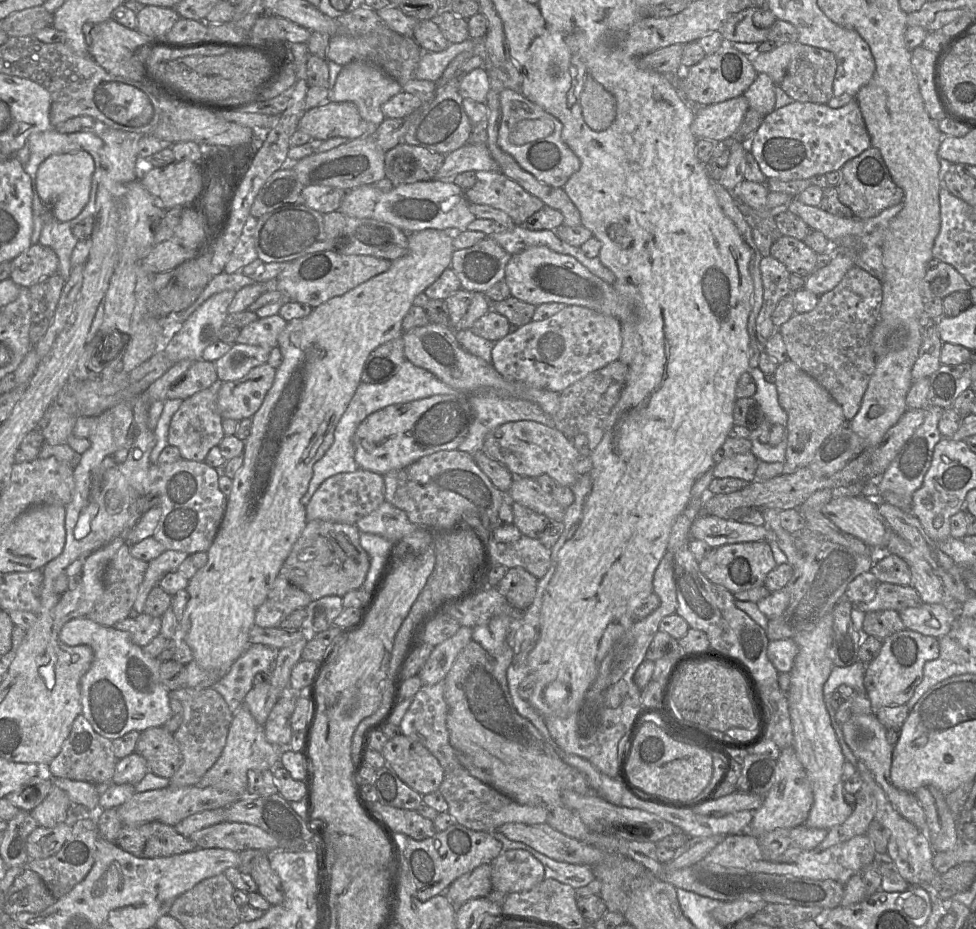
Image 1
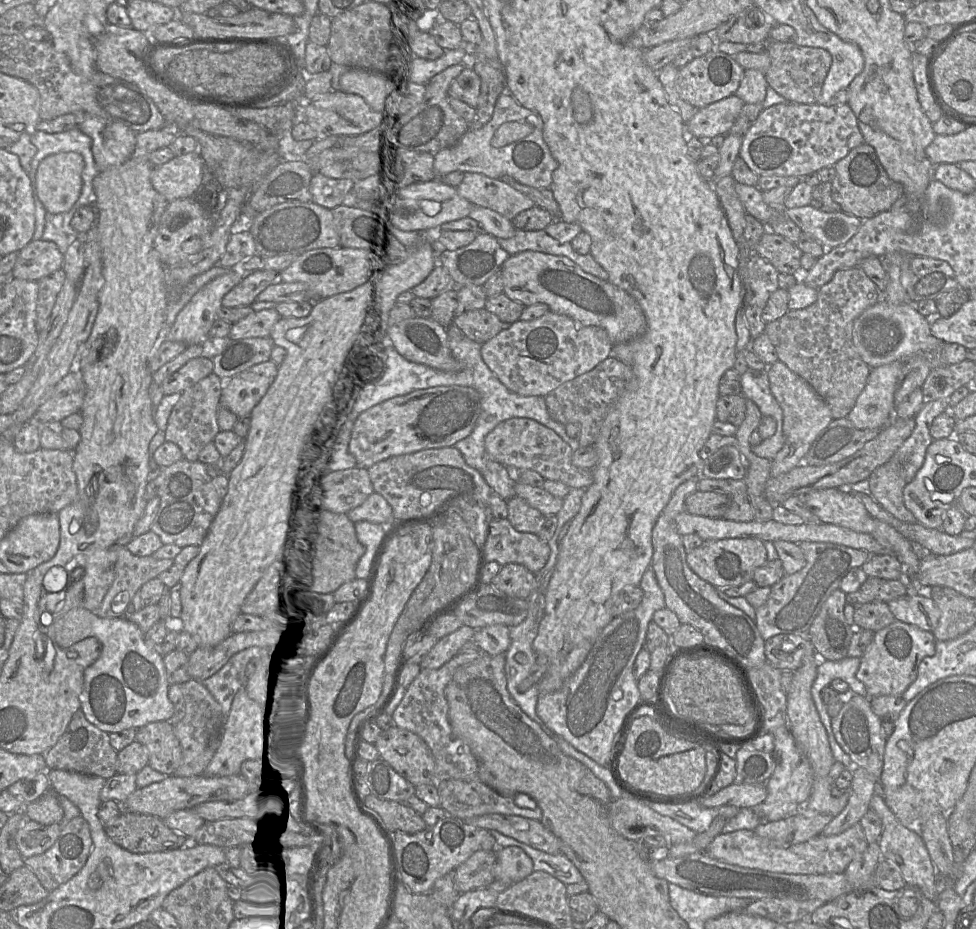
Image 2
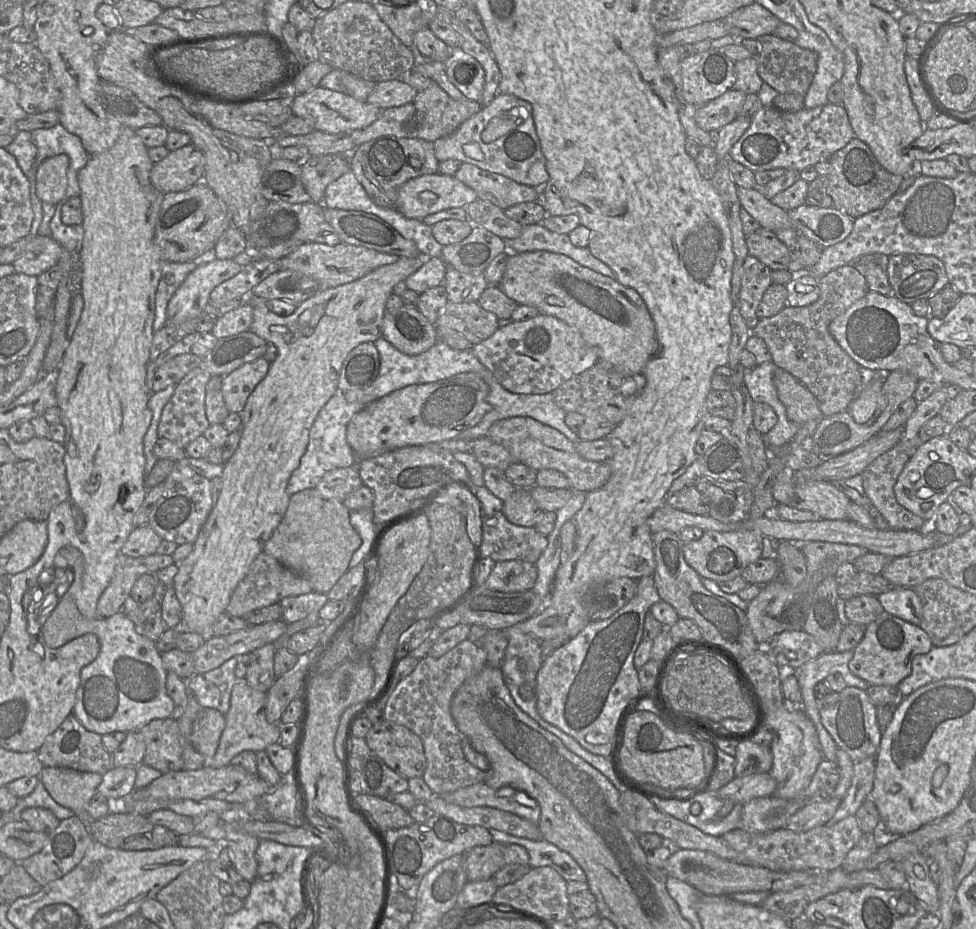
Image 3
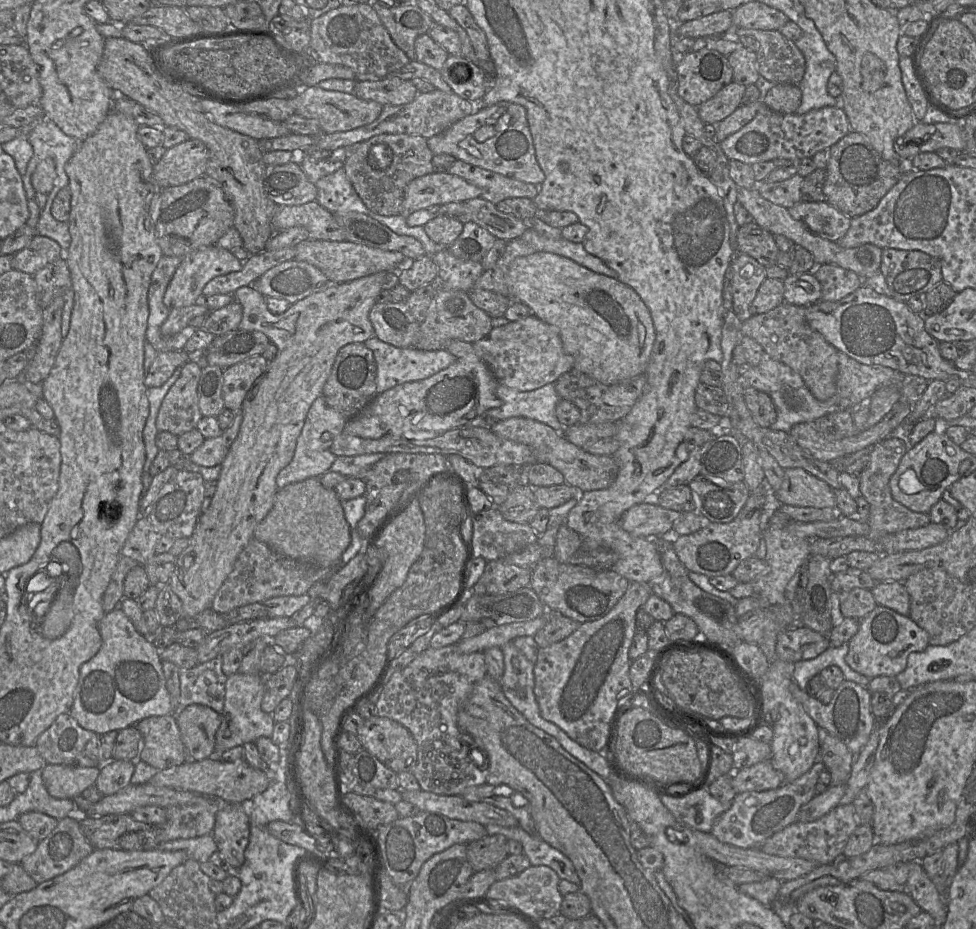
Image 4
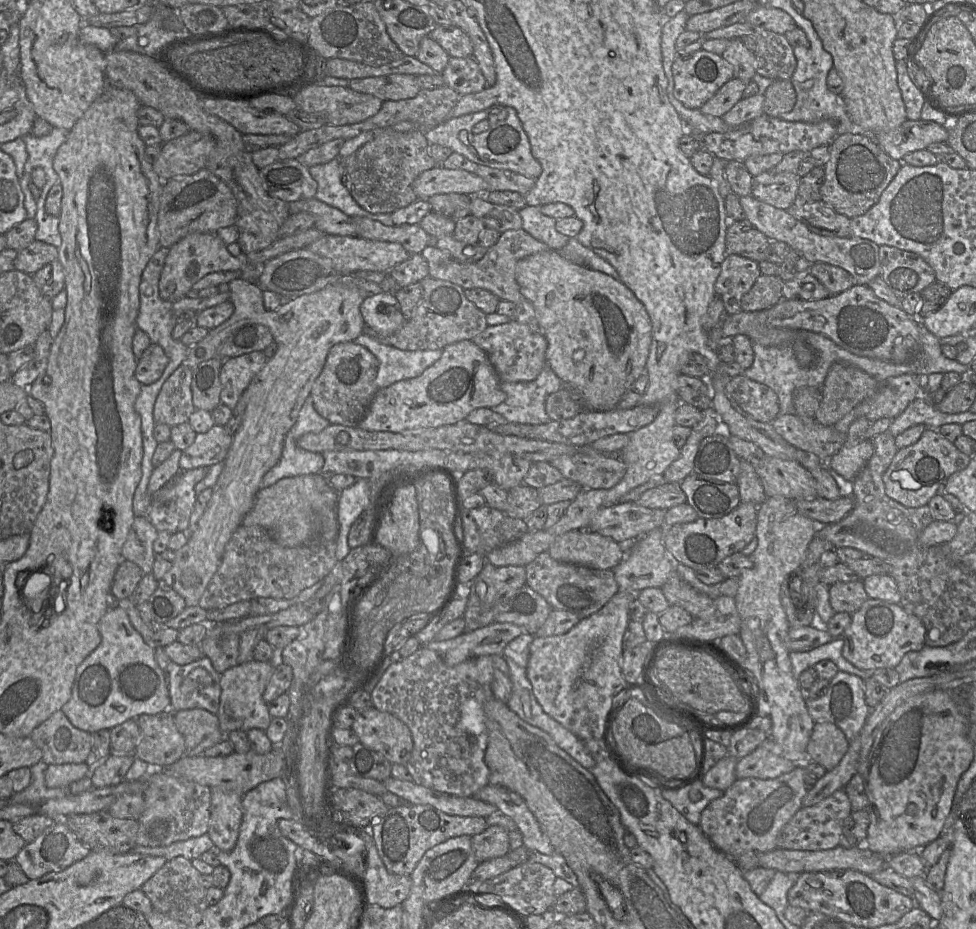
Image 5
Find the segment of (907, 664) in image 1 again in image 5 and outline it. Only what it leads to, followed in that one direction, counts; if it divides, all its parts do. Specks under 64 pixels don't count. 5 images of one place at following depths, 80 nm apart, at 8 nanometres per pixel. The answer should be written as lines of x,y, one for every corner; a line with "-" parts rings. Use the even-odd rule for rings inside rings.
869,598
851,614
851,623
842,638
842,655
855,667
865,671
895,669
907,652
919,651
925,646
925,627
918,617
905,611
900,604

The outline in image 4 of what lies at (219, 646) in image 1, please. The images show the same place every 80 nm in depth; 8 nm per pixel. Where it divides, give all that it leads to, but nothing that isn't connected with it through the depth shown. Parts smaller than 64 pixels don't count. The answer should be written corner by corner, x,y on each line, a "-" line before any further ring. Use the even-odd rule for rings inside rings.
380,271
371,275
367,275
361,278
354,279
349,282
343,282
339,284
331,284
325,290
310,294
309,296
299,300
293,304
283,313
275,314
272,313
266,304
266,297
257,291
253,286
243,286
238,288
233,296
234,300
237,301
243,309
243,316
240,322
239,329
246,330
256,330
264,333
270,341
277,346
277,354
275,358
269,362
266,371
255,381
252,388
247,393
243,404
242,404
242,423
240,426
239,434
233,444
230,446
227,456
222,462
221,473
217,480
217,487
214,496
212,497
211,503
207,510
203,511
200,515
195,530
190,537
190,543
188,547
177,557
175,562
175,570
172,572
169,585
172,590
176,593
176,595
181,599
183,604
183,616
193,617
206,609
212,608
213,599
227,579
229,574
232,572
234,568
234,564
239,556
239,554
243,551
243,549
247,546
249,541
254,538
254,530
256,526
266,517
266,515
271,510
275,494
278,491
278,487
276,484
276,477
279,472
286,467
292,460
297,439
301,433
303,425
305,423
305,419
307,417
308,411
312,405
312,403
320,396
322,396
323,387
331,373
332,366
334,364
336,355
338,351
345,345
350,343
364,343
369,338
375,336
375,331
373,325
369,319
369,313
375,303
378,301
378,296
383,289
383,283
386,280
387,271

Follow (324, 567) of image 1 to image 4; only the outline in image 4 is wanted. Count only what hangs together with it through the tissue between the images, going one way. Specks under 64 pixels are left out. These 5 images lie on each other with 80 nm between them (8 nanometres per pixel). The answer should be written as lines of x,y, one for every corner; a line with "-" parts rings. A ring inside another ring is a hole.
312,477
278,489
273,506
256,526
254,537
275,552
318,567
338,568
342,554
351,541
341,499
335,489
324,487

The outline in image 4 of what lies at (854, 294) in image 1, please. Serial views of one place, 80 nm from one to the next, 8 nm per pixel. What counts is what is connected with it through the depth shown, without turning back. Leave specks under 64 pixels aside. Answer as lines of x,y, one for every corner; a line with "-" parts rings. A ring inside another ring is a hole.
835,264
817,265
813,275
821,285
820,301
838,301
864,283
864,280
855,272
-
783,302
780,306
762,314
752,315
742,323
743,336
758,342
764,351
797,372
811,394
819,401
826,401
836,392
838,376
838,350
819,332
808,325
805,306

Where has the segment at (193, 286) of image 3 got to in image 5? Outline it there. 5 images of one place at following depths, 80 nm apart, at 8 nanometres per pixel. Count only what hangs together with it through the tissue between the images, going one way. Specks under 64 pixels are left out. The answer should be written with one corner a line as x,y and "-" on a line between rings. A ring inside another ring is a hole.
193,233
190,234
168,249
165,264
159,279
160,297
163,300
176,302
187,296
193,285
205,275
214,272
240,272
240,278
246,281
258,283
259,269
248,263
248,259
240,259
232,256
226,248
226,244
218,237
216,233

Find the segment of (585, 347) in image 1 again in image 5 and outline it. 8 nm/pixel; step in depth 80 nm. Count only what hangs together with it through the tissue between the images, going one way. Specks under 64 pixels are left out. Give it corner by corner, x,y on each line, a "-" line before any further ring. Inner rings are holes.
511,320
505,324
488,326
472,340
488,356
501,382
530,382
548,367
546,363
547,340
540,330

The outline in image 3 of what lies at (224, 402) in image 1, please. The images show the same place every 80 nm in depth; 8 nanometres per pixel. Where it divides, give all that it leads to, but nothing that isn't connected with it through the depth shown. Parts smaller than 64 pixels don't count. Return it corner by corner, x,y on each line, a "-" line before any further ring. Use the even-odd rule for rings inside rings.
260,357
223,376
222,392
230,412
241,414
248,397
267,375
270,362

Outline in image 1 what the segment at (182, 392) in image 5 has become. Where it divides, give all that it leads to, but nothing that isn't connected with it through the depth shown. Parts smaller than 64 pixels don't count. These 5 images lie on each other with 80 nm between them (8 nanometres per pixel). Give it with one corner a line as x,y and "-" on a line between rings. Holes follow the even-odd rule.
220,380
209,388
195,393
183,400
181,406
173,414
168,431
168,444
180,450
181,457
186,460
203,462
210,449
218,446
225,436
222,417
218,410
218,391
222,385

